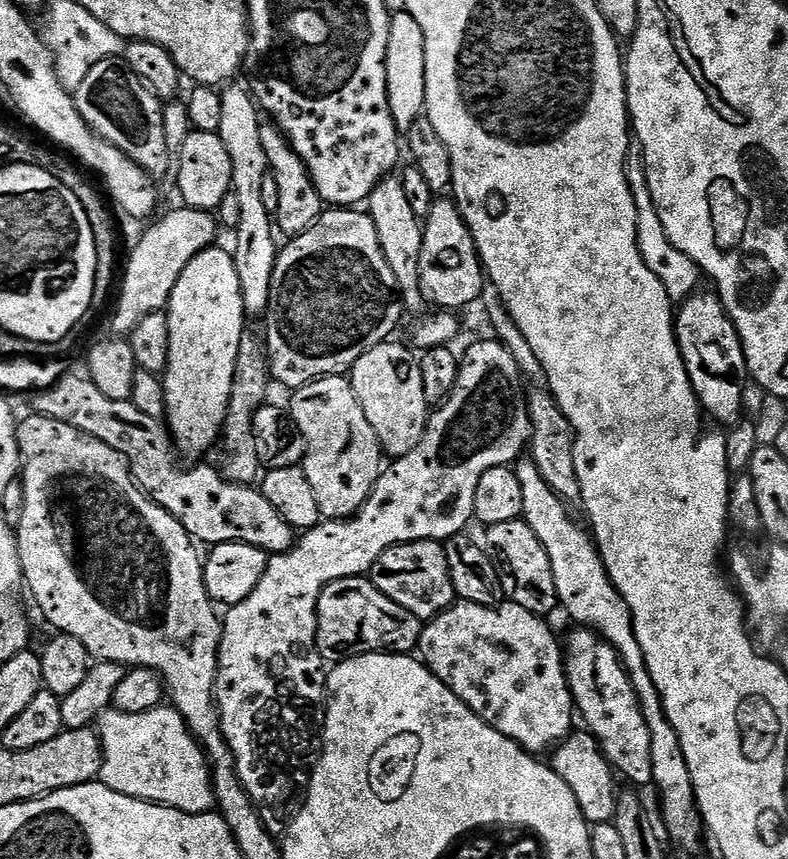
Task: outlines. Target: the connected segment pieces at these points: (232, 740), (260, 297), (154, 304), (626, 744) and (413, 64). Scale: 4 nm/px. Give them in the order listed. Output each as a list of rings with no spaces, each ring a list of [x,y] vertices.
[[[496,338],[489,339],[482,341],[481,344],[470,345],[468,353],[463,353],[454,394],[450,394],[448,401],[429,415],[428,425],[418,446],[414,450],[410,450],[410,454],[393,459],[392,465],[389,468],[387,465],[381,471],[370,498],[360,507],[359,512],[347,520],[324,520],[316,527],[307,529],[289,552],[273,555],[268,561],[266,574],[262,576],[258,586],[250,594],[250,598],[231,605],[227,609],[228,617],[226,615],[223,617],[220,633],[220,665],[216,671],[216,707],[220,709],[220,729],[224,734],[224,741],[228,744],[228,749],[232,751],[232,757],[236,760],[238,778],[242,782],[246,794],[252,799],[252,805],[258,810],[258,814],[271,836],[283,837],[289,826],[292,825],[292,819],[300,813],[300,808],[304,805],[304,798],[308,794],[308,787],[312,781],[312,771],[316,769],[316,762],[322,751],[326,715],[326,662],[320,657],[320,652],[316,648],[316,611],[322,590],[335,580],[371,573],[374,562],[378,562],[378,558],[382,558],[382,554],[396,544],[409,544],[415,540],[447,542],[451,536],[461,535],[467,529],[464,527],[470,522],[473,523],[476,514],[474,493],[478,490],[478,481],[482,479],[482,474],[486,474],[486,470],[515,465],[525,455],[526,449],[529,447],[532,439],[532,423],[528,413],[526,380],[520,373],[519,364],[514,362],[510,350]]]
[[[232,82],[220,92],[222,98],[222,126],[218,133],[220,141],[226,146],[230,154],[230,166],[232,167],[232,191],[238,194],[238,202],[242,209],[242,222],[234,229],[236,236],[236,248],[234,247],[234,259],[238,270],[238,282],[242,286],[242,302],[245,313],[249,317],[263,317],[269,311],[270,290],[272,289],[272,279],[274,278],[274,266],[278,255],[278,232],[274,227],[274,216],[266,210],[262,203],[262,182],[270,174],[266,150],[262,150],[262,112],[258,107],[251,91],[243,83]]]
[[[179,207],[173,212],[166,213],[157,224],[147,225],[149,228],[141,234],[140,241],[133,246],[132,253],[128,256],[128,265],[125,268],[123,265],[122,283],[119,285],[118,299],[111,313],[112,328],[116,331],[113,333],[117,337],[124,338],[131,334],[142,322],[142,318],[155,312],[164,312],[178,278],[182,278],[182,270],[190,266],[195,256],[217,243],[218,220],[211,211],[203,208]]]
[[[572,630],[566,640],[566,659],[564,673],[568,675],[568,689],[572,691],[575,711],[584,719],[583,727],[596,737],[600,750],[613,765],[617,773],[624,772],[628,780],[636,784],[652,784],[652,763],[650,762],[650,730],[646,726],[646,718],[642,718],[642,710],[638,698],[634,694],[634,686],[628,677],[628,671],[620,663],[620,655],[591,630]]]
[[[408,11],[393,12],[391,18],[390,42],[386,46],[386,90],[397,133],[407,134],[410,126],[426,112],[426,38],[422,26]]]

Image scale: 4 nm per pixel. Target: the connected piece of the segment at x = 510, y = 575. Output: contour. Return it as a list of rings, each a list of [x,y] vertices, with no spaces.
[[[522,518],[514,522],[489,524],[485,532],[488,533],[482,539],[482,547],[498,570],[505,597],[511,603],[522,606],[522,610],[530,610],[530,614],[551,617],[551,612],[557,611],[560,599],[558,590],[554,590],[554,570],[550,570],[550,558],[546,558],[546,550],[542,542],[538,542],[538,534],[534,534]]]

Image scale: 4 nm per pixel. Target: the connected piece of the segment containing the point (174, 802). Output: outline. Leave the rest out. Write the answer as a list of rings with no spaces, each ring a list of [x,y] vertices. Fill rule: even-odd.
[[[161,706],[142,714],[109,710],[103,713],[99,721],[98,735],[104,746],[104,764],[100,768],[99,779],[110,790],[135,800],[149,800],[151,804],[163,804],[165,808],[176,808],[179,812],[189,812],[195,816],[200,812],[213,811],[216,794],[213,791],[213,772],[209,758],[176,708]]]

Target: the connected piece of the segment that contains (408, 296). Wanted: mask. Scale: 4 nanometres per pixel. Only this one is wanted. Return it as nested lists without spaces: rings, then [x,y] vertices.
[[[400,179],[381,180],[366,201],[366,211],[372,217],[374,230],[378,230],[378,242],[382,246],[382,254],[386,254],[386,262],[390,262],[390,270],[394,270],[398,296],[403,307],[407,311],[409,308],[412,312],[423,313],[426,297],[423,289],[420,288],[420,259],[422,258],[424,226],[410,207],[410,201],[402,190]]]

